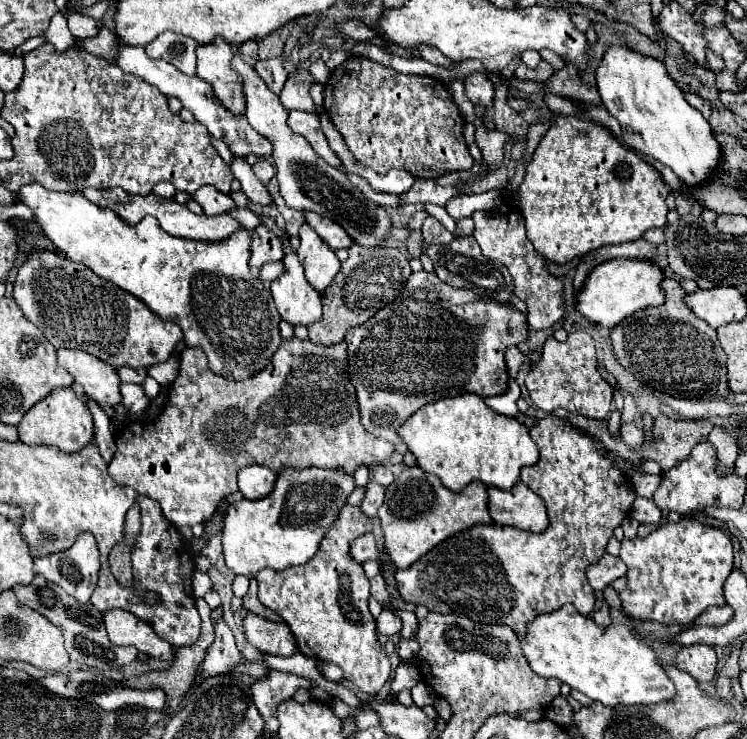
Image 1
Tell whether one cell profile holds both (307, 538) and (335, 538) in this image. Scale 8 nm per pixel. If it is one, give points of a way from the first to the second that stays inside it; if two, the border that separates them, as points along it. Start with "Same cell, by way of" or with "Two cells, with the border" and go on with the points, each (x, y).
Two cells, with the border (299, 565), (308, 563), (318, 552), (322, 539), (324, 539), (330, 527), (332, 527), (334, 521), (338, 520), (341, 512)

